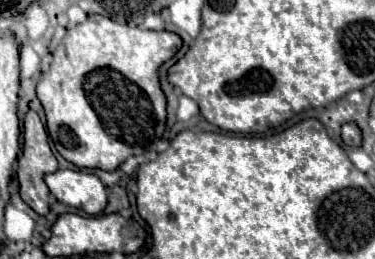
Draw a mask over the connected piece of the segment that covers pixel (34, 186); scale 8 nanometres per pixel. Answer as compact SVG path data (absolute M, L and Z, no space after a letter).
M29 110L25 120L23 120L23 154L19 158L19 172L17 179L19 182L19 193L21 198L41 216L45 216L50 210L49 195L50 191L47 187L44 176L49 172L57 172L57 158L53 156L51 148L49 148L49 136L37 116L35 110Z

